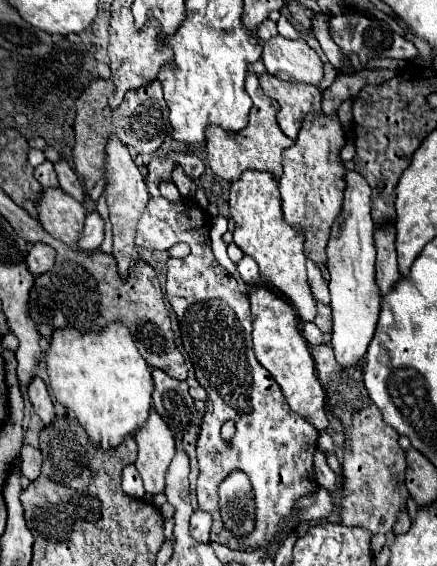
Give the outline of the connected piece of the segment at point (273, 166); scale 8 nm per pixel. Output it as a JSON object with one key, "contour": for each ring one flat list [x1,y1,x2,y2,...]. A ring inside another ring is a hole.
{"contour":[[248,73,246,77,246,93,254,101,254,107,248,117,248,125,240,129,240,133,228,133,220,127,208,129,208,141,206,141,206,159,210,169,224,181,236,181,242,171,246,169,256,169,256,171,270,171,276,179,282,175,282,153,288,149,294,141,288,139,278,123,276,123,276,111,278,105,272,101,264,91,260,89,258,77,254,73]]}

